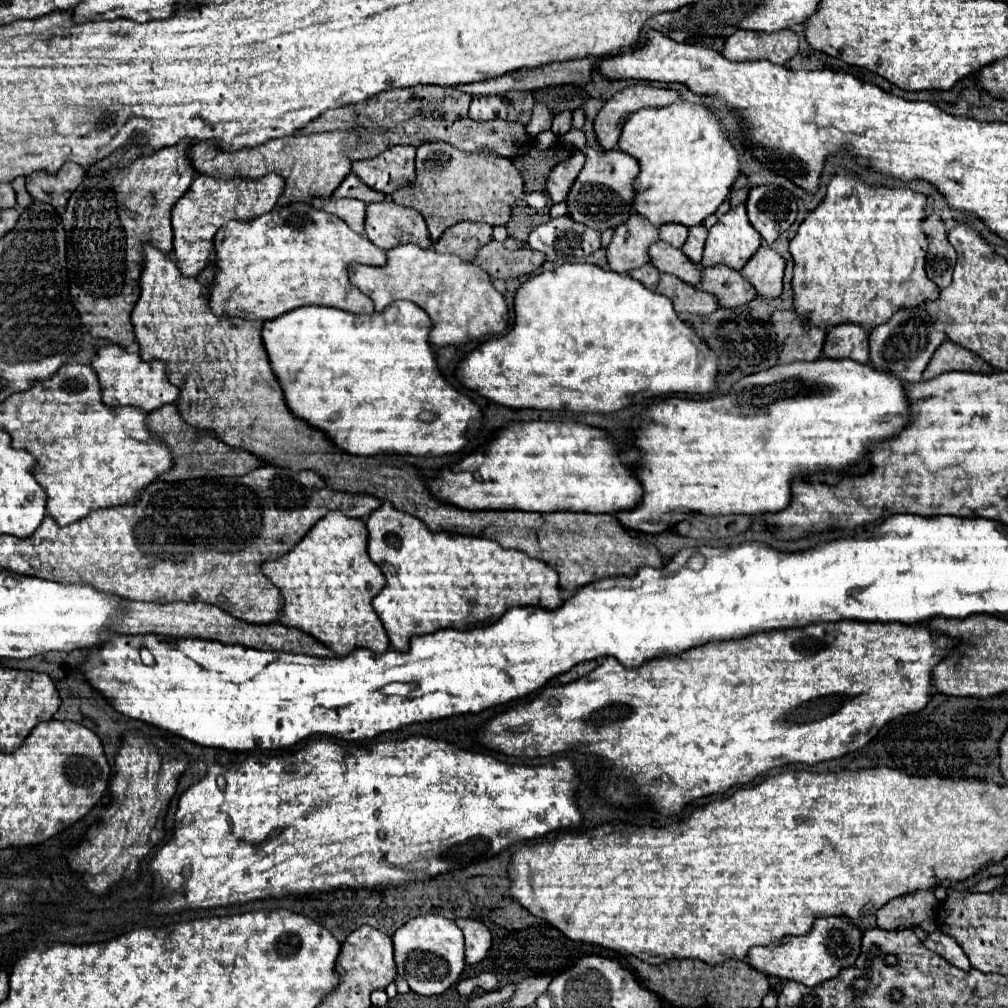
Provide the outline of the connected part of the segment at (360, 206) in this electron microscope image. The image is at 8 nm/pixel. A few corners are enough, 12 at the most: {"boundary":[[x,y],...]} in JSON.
{"boundary":[[314,199],[314,205],[364,233],[366,203],[358,199]]}

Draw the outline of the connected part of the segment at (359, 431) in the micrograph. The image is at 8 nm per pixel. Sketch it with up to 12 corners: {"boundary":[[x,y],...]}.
{"boundary":[[412,301],[264,323],[296,417],[352,455],[482,429]]}

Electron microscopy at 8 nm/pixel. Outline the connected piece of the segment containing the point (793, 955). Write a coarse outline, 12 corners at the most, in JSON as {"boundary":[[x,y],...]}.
{"boundary":[[844,917],[750,949],[766,975],[814,987],[860,955],[864,933]]}

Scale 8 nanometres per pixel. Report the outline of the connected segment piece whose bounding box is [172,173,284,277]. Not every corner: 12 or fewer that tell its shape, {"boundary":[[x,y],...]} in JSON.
{"boundary":[[196,175],[172,209],[184,277],[216,261],[214,235],[274,209],[284,179]]}

